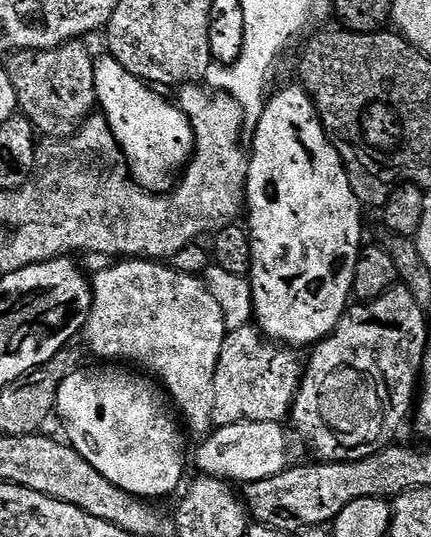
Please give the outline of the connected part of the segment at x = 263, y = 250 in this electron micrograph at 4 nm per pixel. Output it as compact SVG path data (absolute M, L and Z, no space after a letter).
M300 85L285 87L282 91L277 91L268 96L263 113L255 125L257 131L253 135L253 151L249 155L249 176L245 186L245 201L247 204L247 230L249 232L249 244L251 245L251 269L247 276L250 289L253 291L253 314L256 326L262 335L276 341L281 345L288 345L294 349L312 348L314 345L326 339L335 329L335 325L341 320L351 303L353 294L353 278L355 277L355 265L357 258L361 255L363 240L361 240L361 211L363 205L357 199L357 194L353 192L353 186L349 180L348 173L345 172L345 163L341 160L341 155L333 147L331 135L325 131L321 119L317 116L317 107L313 104L313 99Z

